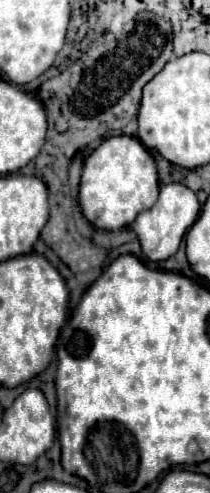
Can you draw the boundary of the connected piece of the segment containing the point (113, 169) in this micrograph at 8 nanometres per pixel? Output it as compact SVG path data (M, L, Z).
M135 136L107 138L91 152L83 164L79 206L83 216L99 230L119 230L129 226L139 212L149 210L159 194L159 176L153 156Z

